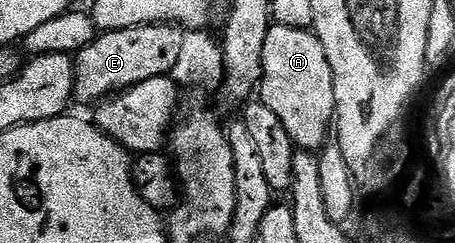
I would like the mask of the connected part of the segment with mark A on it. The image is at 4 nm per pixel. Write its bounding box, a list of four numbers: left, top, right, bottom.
[257,23,335,150]

